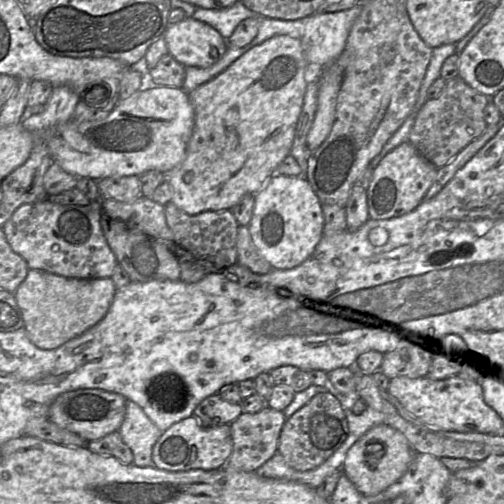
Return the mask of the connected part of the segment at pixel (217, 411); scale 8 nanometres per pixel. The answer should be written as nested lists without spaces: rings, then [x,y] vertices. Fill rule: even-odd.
[[[218,393],[204,399],[194,410],[196,417],[204,427],[231,424],[243,414],[240,403],[223,400]]]

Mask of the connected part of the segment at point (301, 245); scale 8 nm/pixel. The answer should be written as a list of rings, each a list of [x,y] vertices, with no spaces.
[[[276,173],[255,195],[248,228],[255,246],[271,267],[291,269],[312,255],[324,235],[323,205],[305,176]]]

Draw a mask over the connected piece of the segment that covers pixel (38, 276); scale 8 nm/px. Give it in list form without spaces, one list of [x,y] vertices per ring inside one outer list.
[[[29,270],[14,296],[30,340],[40,349],[53,350],[97,325],[109,311],[116,290],[111,278],[79,280]]]

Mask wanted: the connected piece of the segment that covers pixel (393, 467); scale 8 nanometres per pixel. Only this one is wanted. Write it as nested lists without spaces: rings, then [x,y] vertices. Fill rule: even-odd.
[[[380,424],[367,431],[348,451],[342,474],[366,496],[374,496],[397,482],[408,470],[416,452],[406,437],[387,424]]]

